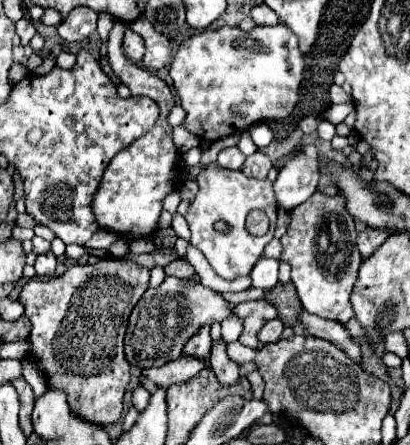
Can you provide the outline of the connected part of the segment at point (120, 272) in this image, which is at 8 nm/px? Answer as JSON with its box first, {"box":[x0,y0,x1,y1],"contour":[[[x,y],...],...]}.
{"box":[20,259,150,425],"contour":[[[102,259],[96,265],[74,265],[60,277],[50,281],[28,281],[20,293],[20,301],[26,305],[24,315],[32,321],[32,355],[46,375],[46,367],[54,367],[54,375],[46,375],[54,389],[64,389],[70,409],[100,425],[114,425],[122,419],[122,397],[130,381],[130,365],[124,359],[124,333],[128,327],[128,315],[138,299],[148,289],[150,269],[130,259]]]}

